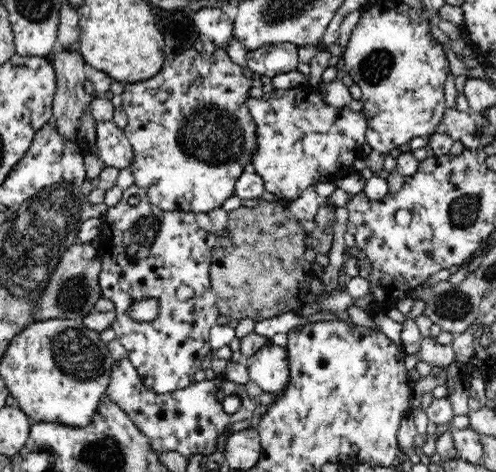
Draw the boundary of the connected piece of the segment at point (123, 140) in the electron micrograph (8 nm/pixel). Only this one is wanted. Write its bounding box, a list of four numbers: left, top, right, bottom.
[96,120,132,170]

